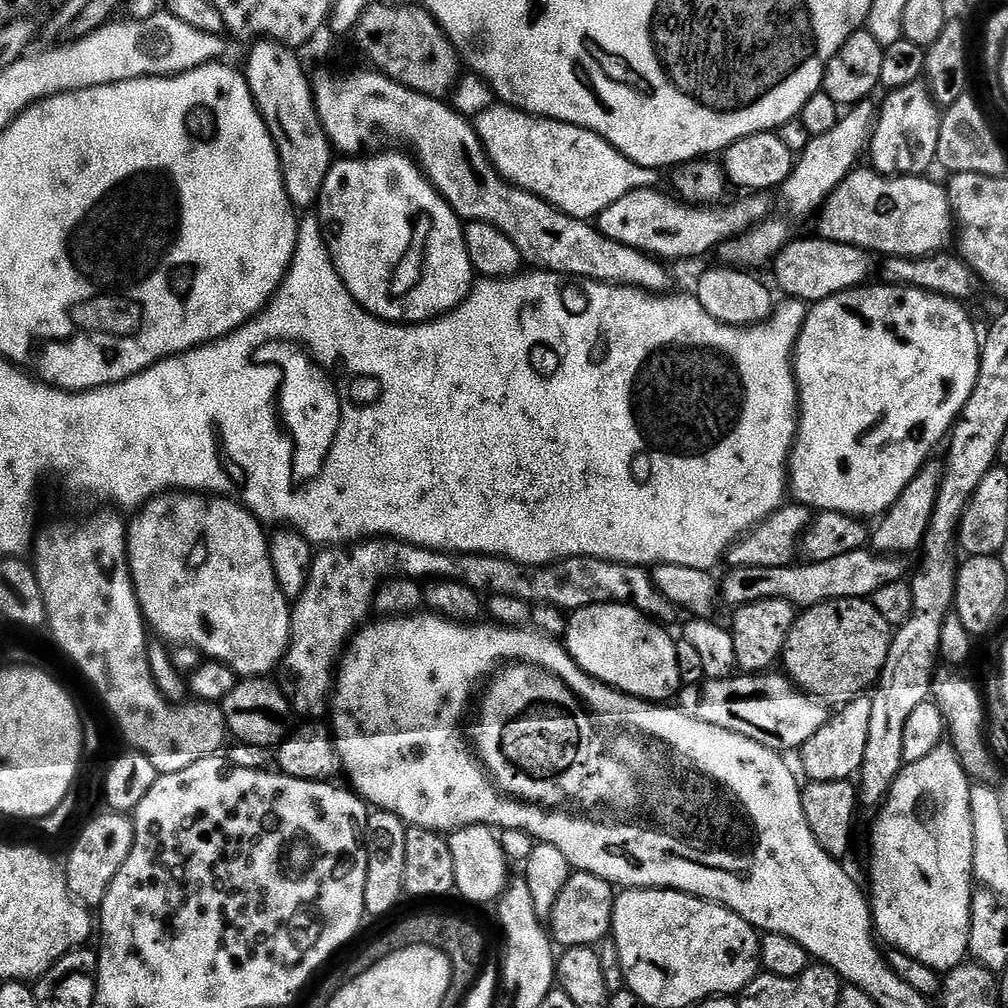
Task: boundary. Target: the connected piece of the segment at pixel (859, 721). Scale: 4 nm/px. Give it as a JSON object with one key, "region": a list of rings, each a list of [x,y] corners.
{"region":[[[862,695],[851,704],[841,709],[841,716],[829,719],[824,727],[820,728],[814,738],[805,742],[802,749],[804,755],[804,772],[813,784],[826,784],[839,780],[851,781],[859,773],[866,758],[866,742],[870,730],[872,717],[872,700]]]}

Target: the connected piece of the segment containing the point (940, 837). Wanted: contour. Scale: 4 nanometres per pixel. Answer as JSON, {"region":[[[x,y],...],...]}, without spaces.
{"region":[[[941,743],[926,758],[900,769],[887,800],[879,809],[880,817],[872,828],[872,923],[879,935],[881,932],[884,936],[912,936],[912,940],[905,942],[904,952],[921,965],[910,963],[906,978],[917,995],[923,997],[941,993],[942,980],[934,971],[939,974],[951,972],[965,963],[968,956],[974,895],[974,842],[971,830],[971,798],[974,789],[971,786],[970,777],[960,764],[955,748],[951,743]]]}

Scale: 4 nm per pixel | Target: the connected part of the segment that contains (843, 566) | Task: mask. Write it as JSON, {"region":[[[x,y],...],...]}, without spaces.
{"region":[[[857,550],[841,556],[831,556],[829,560],[806,562],[802,568],[732,568],[729,576],[722,580],[722,600],[731,606],[753,604],[759,600],[779,600],[791,602],[797,609],[807,610],[816,604],[826,604],[837,600],[868,600],[882,586],[899,584],[905,579],[903,559],[892,554],[877,554],[872,550]]]}

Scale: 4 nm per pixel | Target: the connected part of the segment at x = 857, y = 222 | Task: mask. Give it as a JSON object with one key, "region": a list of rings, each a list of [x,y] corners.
{"region":[[[854,170],[848,177],[843,180],[832,191],[828,198],[828,203],[822,209],[822,217],[824,216],[824,232],[822,232],[823,239],[833,240],[835,244],[852,244],[855,248],[863,248],[869,254],[877,254],[881,252],[884,258],[932,258],[937,254],[943,253],[944,248],[948,244],[948,239],[953,239],[954,236],[954,213],[952,211],[951,199],[943,187],[939,188],[936,184],[931,184],[928,178],[917,178],[914,176],[905,176],[903,178],[885,178],[875,170],[867,170],[868,172],[860,172],[861,170]]]}

